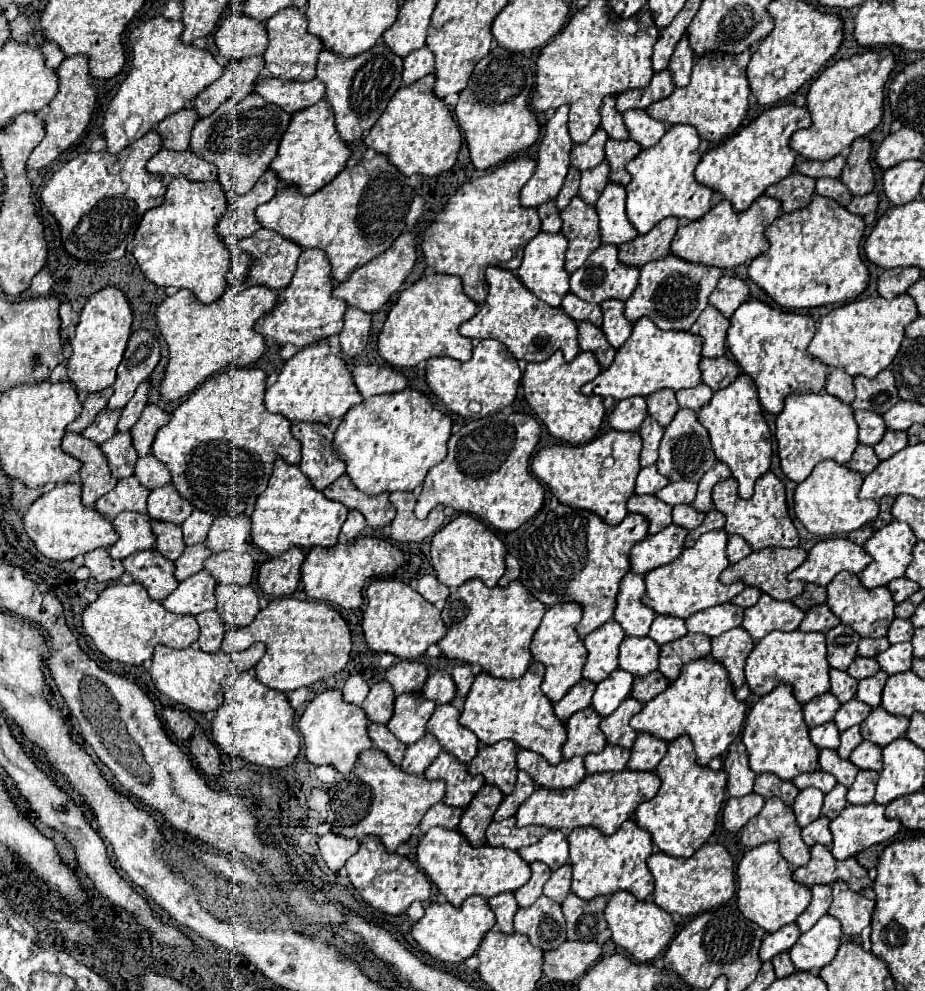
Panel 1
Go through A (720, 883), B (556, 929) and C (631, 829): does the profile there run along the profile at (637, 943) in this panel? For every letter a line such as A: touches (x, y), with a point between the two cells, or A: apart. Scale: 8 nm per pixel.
A: touches (660, 907)
B: apart
C: touches (630, 893)

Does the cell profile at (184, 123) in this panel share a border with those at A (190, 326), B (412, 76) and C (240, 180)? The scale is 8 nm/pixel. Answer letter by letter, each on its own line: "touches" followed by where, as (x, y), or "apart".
A: apart
B: apart
C: touches (191, 133)

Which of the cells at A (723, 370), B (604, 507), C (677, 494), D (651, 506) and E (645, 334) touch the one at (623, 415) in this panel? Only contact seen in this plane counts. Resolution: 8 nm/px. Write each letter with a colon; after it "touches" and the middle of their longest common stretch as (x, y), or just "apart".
A: apart
B: touches (625, 431)
C: apart
D: apart
E: touches (631, 397)

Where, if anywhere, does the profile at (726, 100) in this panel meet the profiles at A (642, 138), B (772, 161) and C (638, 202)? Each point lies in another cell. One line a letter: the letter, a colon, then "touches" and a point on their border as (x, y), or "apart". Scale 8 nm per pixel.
A: touches (655, 119)
B: touches (728, 136)
C: touches (691, 126)

